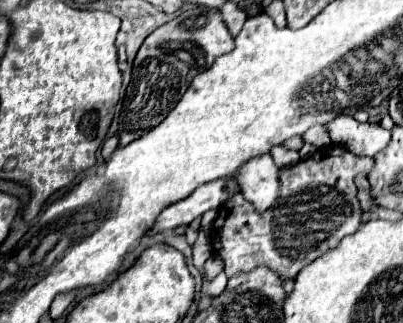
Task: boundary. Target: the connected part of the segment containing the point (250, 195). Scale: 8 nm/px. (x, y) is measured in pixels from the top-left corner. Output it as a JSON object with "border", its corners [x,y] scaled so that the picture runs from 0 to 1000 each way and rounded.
{"border":[[[672,477],[623,489],[588,533],[588,557],[598,563],[598,601],[608,607],[608,619],[628,625],[643,663],[667,650],[692,613],[697,594],[692,533],[697,526],[682,514]]]}

